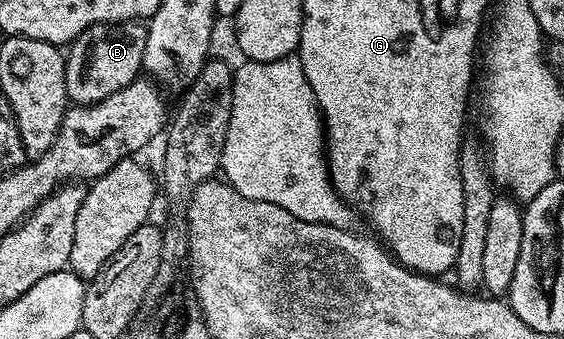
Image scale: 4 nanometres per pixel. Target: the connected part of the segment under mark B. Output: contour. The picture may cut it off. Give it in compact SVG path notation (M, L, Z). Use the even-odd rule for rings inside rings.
M101 22L69 43L66 56L66 96L71 103L91 106L132 84L143 73L146 22Z

